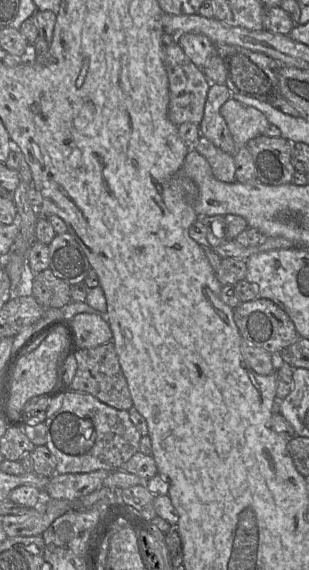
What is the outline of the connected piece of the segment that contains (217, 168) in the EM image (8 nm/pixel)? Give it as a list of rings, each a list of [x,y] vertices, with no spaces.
[[[201,136],[193,146],[209,163],[214,177],[225,183],[235,182],[234,156],[223,152]]]

